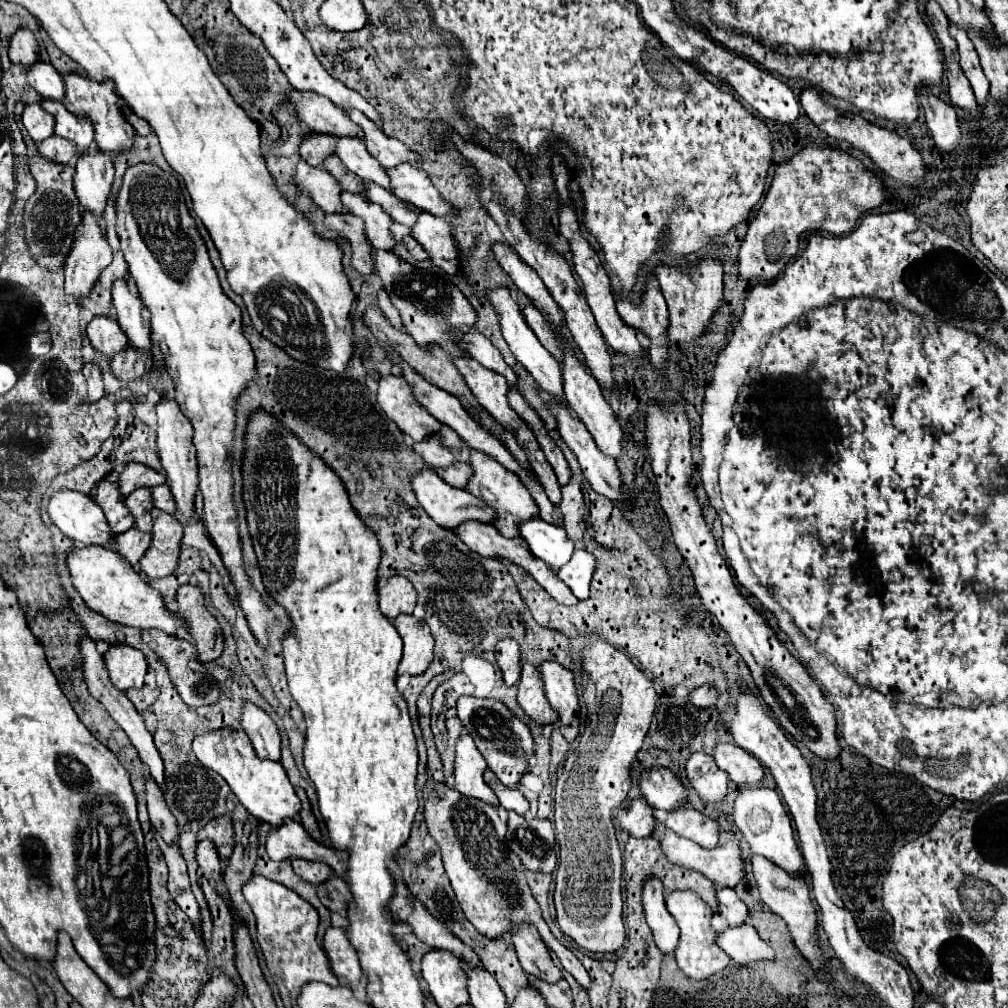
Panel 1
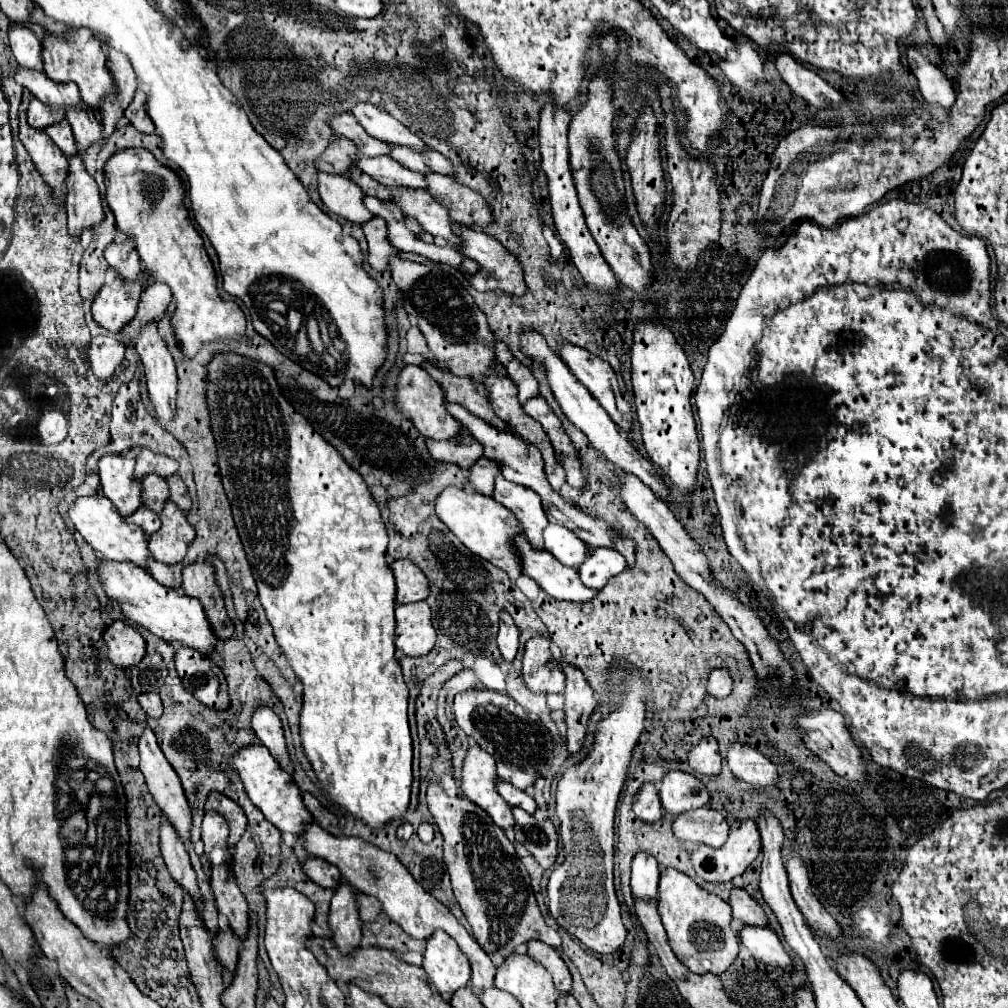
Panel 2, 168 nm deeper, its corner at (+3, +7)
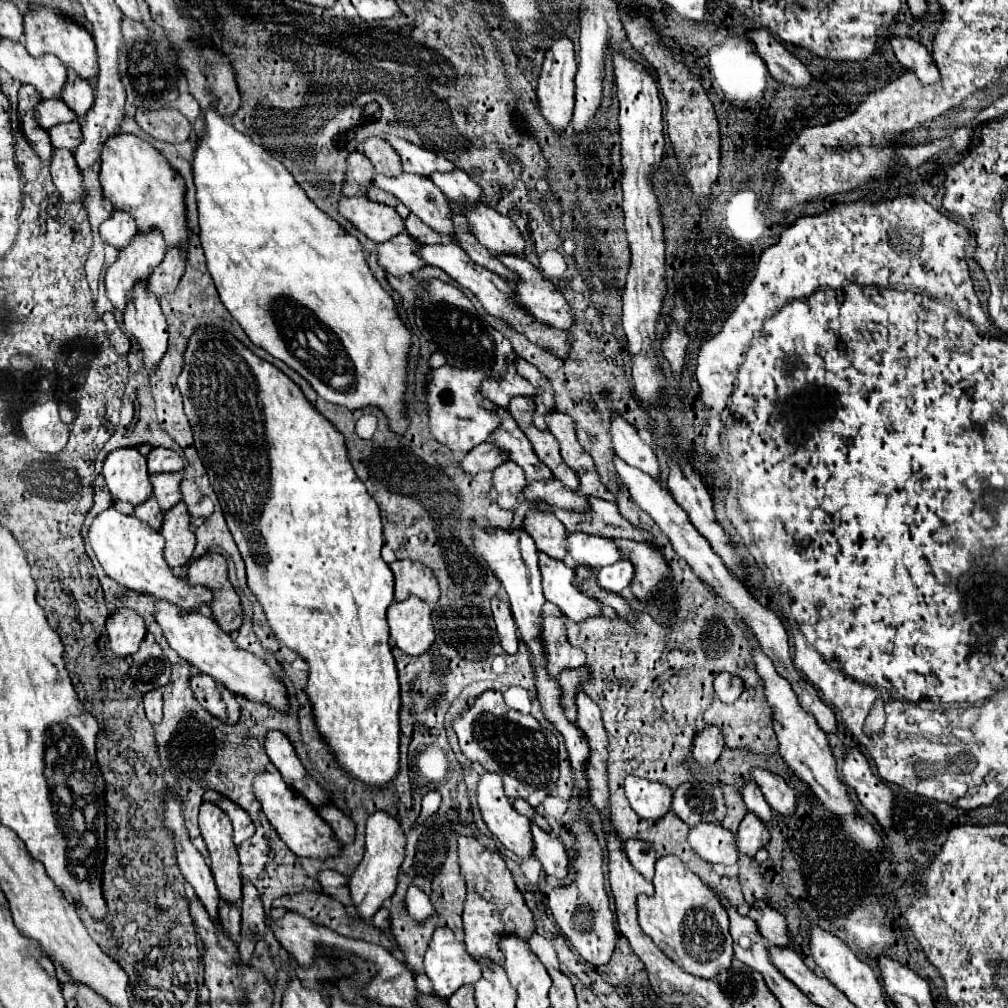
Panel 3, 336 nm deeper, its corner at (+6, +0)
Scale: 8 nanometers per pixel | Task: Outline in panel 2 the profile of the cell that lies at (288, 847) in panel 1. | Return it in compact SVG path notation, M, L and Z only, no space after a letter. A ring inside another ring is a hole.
M309 824L305 834L305 848L317 856L327 860L329 864L337 866L343 874L343 878L347 882L351 882L353 886L357 886L361 892L379 898L379 902L383 904L383 912L397 922L409 936L413 938L429 938L437 928L443 928L461 948L461 952L469 958L471 964L471 988L473 990L485 990L485 988L493 988L493 978L495 978L495 964L491 962L491 958L483 952L483 948L475 942L475 938L457 922L457 918L449 912L449 908L441 902L437 902L437 898L433 898L425 888L421 888L415 878L409 874L409 870L397 860L395 854L383 852L379 848L375 848L369 842L363 842L361 838L347 838L347 836L333 836L325 830L321 830L321 826L317 824ZM371 870L375 870L375 878L371 874Z

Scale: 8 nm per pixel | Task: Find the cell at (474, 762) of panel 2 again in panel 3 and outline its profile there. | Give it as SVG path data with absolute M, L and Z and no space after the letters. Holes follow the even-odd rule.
M484 773L478 781L478 809L490 833L520 857L530 857L530 825L532 821L516 813L504 795L502 779L496 773Z

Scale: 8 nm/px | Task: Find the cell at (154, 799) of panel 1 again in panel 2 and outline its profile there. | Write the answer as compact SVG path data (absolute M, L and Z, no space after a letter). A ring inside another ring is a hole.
M163 818L159 834L161 834L161 854L167 864L169 874L175 878L175 882L183 890L187 890L187 894L193 898L195 904L201 904L203 896L201 896L201 890L197 884L195 870L191 868L191 862L189 862L187 846L181 842L177 832L173 830L173 826L165 818Z

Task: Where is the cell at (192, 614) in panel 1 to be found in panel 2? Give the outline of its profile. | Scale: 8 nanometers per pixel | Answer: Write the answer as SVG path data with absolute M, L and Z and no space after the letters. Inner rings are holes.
M203 560L185 566L181 588L187 596L193 596L203 604L205 614L219 640L227 640L229 636L233 636L235 626L225 610L223 592L215 580L215 568L211 562Z

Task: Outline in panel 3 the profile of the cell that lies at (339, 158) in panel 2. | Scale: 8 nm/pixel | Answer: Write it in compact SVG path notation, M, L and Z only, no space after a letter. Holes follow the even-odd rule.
M360 151L350 153L346 161L346 179L342 183L342 193L344 195L354 195L354 193L366 193L366 189L372 185L374 179L374 167L370 165L368 157Z

